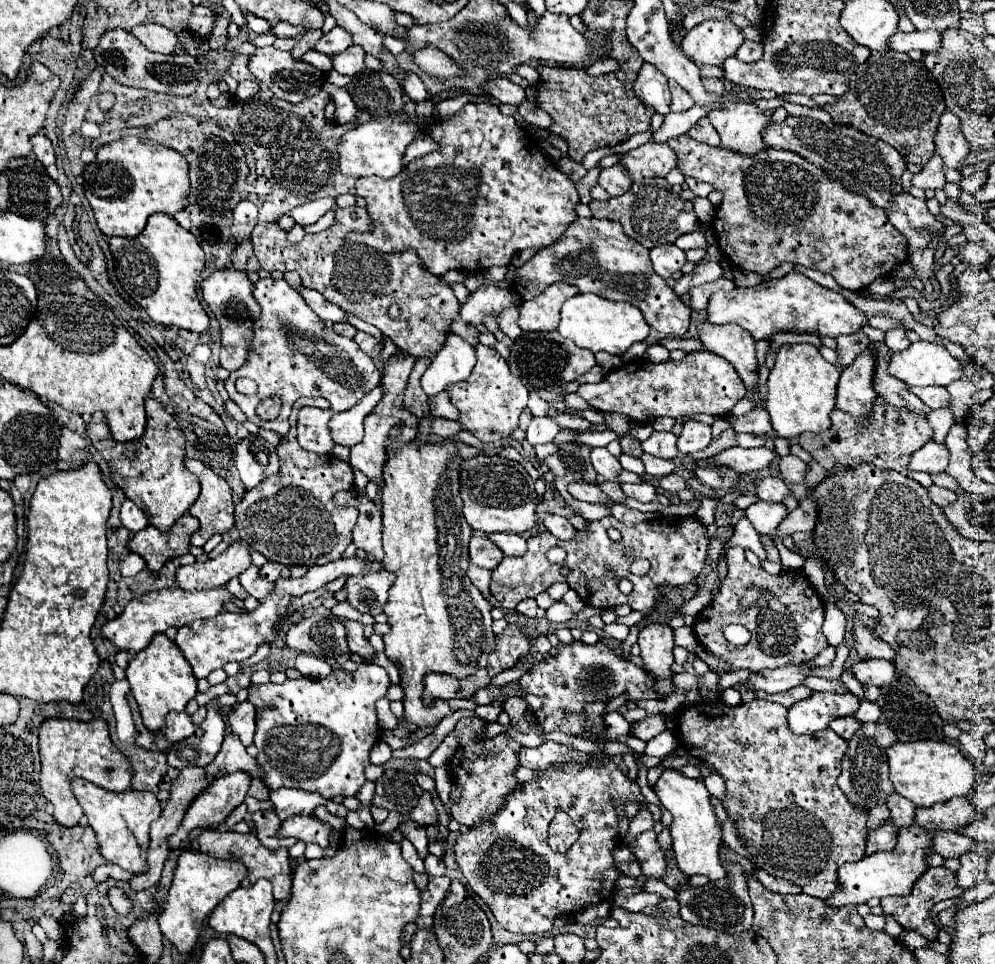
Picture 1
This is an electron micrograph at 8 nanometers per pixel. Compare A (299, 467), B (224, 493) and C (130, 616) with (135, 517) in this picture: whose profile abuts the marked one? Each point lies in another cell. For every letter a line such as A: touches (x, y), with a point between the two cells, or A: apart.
A: apart
B: apart
C: apart

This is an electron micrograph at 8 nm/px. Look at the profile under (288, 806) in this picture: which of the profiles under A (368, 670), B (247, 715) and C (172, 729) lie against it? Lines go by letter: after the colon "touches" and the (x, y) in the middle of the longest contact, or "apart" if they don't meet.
A: touches (302, 789)
B: apart
C: apart

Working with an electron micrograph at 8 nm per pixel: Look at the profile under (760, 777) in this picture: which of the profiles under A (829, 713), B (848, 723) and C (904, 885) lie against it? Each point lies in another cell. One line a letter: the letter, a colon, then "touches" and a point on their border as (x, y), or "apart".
A: touches (803, 733)
B: touches (837, 734)
C: touches (837, 876)

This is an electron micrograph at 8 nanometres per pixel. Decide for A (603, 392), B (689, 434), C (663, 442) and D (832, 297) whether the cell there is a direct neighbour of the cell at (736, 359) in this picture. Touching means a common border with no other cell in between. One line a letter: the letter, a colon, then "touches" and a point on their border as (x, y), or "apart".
A: touches (731, 364)
B: apart
C: apart
D: touches (733, 324)

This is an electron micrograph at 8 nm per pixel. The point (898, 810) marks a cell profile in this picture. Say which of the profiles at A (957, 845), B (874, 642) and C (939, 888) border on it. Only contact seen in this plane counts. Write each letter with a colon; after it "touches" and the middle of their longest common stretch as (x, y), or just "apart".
A: apart
B: apart
C: apart

